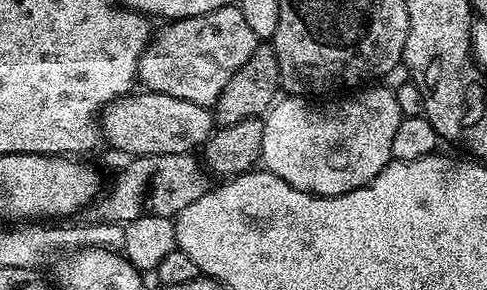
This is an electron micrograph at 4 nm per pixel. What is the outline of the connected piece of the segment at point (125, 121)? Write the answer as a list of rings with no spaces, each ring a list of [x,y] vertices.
[[[131,91],[124,97],[117,97],[111,105],[107,105],[100,114],[100,133],[114,149],[122,153],[130,153],[134,157],[148,155],[180,155],[194,153],[198,148],[205,146],[207,139],[216,128],[213,112],[207,106],[188,103],[188,99],[172,99],[172,95],[160,95],[149,91]]]

